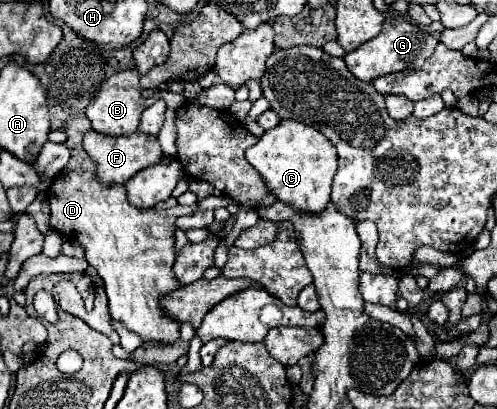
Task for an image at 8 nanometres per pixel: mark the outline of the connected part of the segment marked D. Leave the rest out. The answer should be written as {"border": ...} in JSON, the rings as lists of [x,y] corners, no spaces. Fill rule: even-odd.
{"border":[[[78,115],[74,119],[70,119],[68,125],[64,127],[64,131],[68,133],[68,141],[64,145],[72,151],[72,159],[70,159],[68,167],[58,173],[50,191],[46,193],[46,199],[50,203],[50,227],[56,229],[58,233],[66,235],[68,241],[76,241],[86,249],[88,263],[98,269],[98,273],[104,281],[104,289],[106,289],[106,295],[108,295],[108,305],[110,305],[112,319],[120,321],[128,331],[134,331],[136,335],[140,335],[142,341],[162,343],[162,345],[176,343],[180,339],[180,323],[176,319],[172,319],[160,307],[162,297],[166,297],[168,293],[182,287],[180,281],[172,273],[172,265],[174,265],[174,257],[176,257],[176,251],[174,251],[174,241],[176,241],[174,239],[174,221],[176,221],[178,215],[188,215],[197,208],[216,209],[237,203],[225,195],[211,195],[202,199],[201,202],[198,201],[196,205],[176,205],[174,209],[166,209],[166,211],[154,211],[154,209],[148,211],[148,209],[132,207],[126,199],[126,189],[122,185],[102,187],[100,181],[96,181],[92,159],[88,157],[88,153],[84,153],[84,147],[82,147],[82,137],[90,129],[92,127],[90,127],[90,121],[88,121],[86,115]]]}

